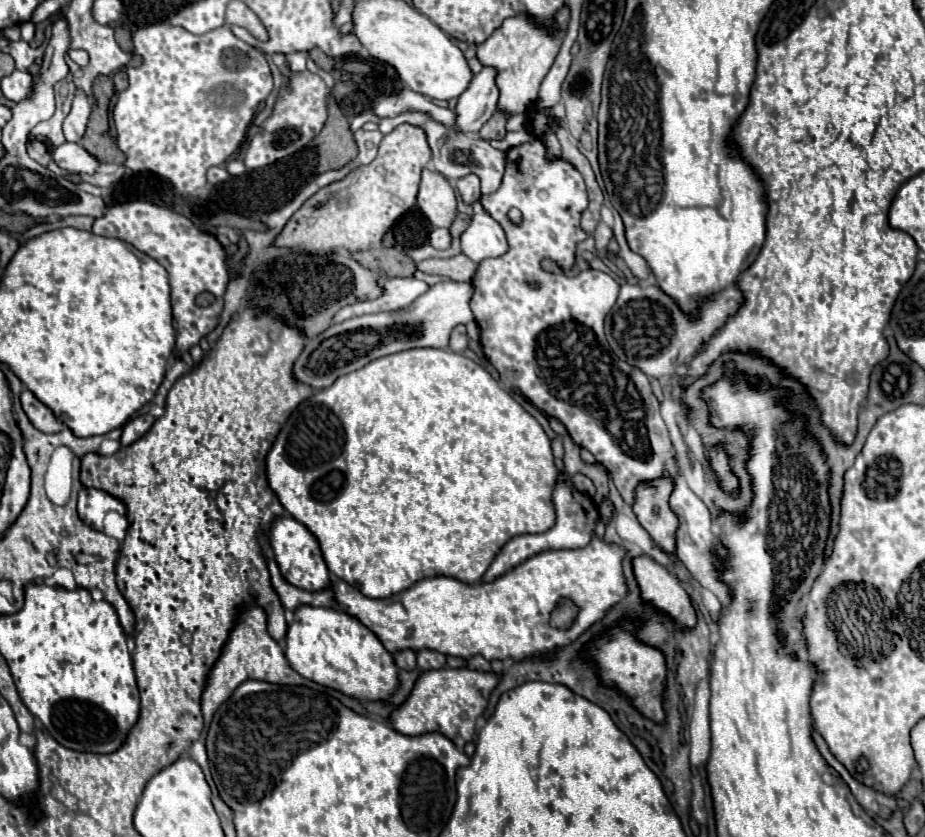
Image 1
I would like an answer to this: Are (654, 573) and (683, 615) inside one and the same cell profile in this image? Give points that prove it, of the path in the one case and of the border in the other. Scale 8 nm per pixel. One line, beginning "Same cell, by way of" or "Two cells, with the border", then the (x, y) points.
Same cell, by way of (686, 610)

